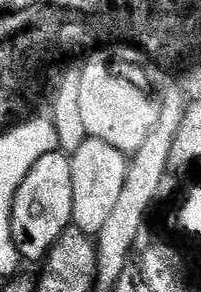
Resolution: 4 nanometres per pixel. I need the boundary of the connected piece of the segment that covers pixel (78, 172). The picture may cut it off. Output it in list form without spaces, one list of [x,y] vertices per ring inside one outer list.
[[[95,137],[83,141],[69,157],[73,192],[73,225],[79,231],[96,235],[103,231],[103,223],[107,223],[116,201],[119,200],[119,195],[123,192],[129,161],[126,154],[111,147],[110,143],[101,142]]]

